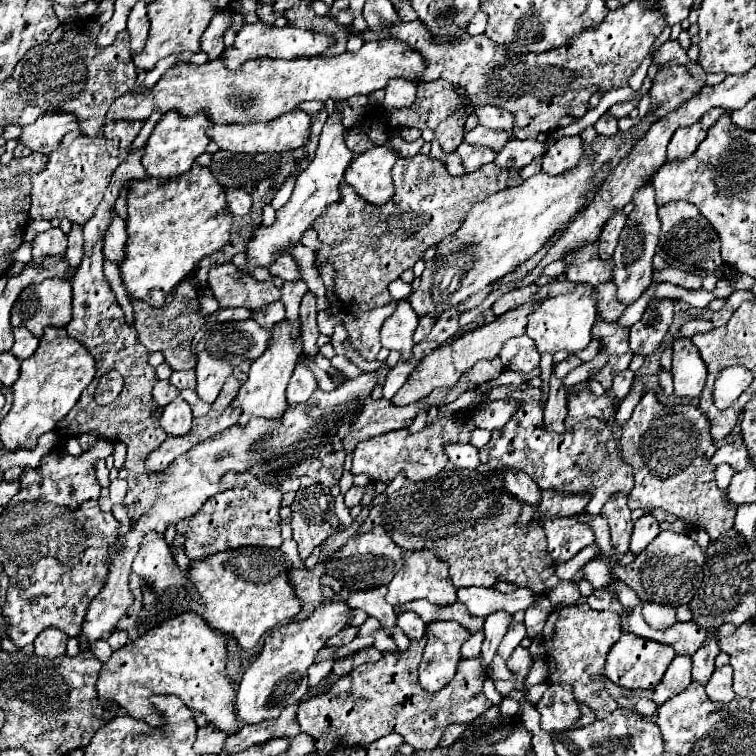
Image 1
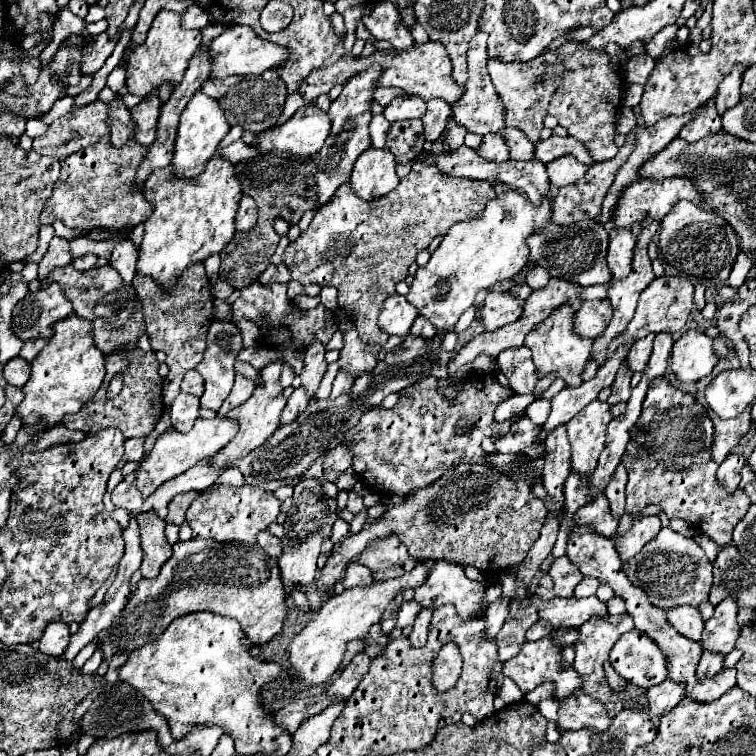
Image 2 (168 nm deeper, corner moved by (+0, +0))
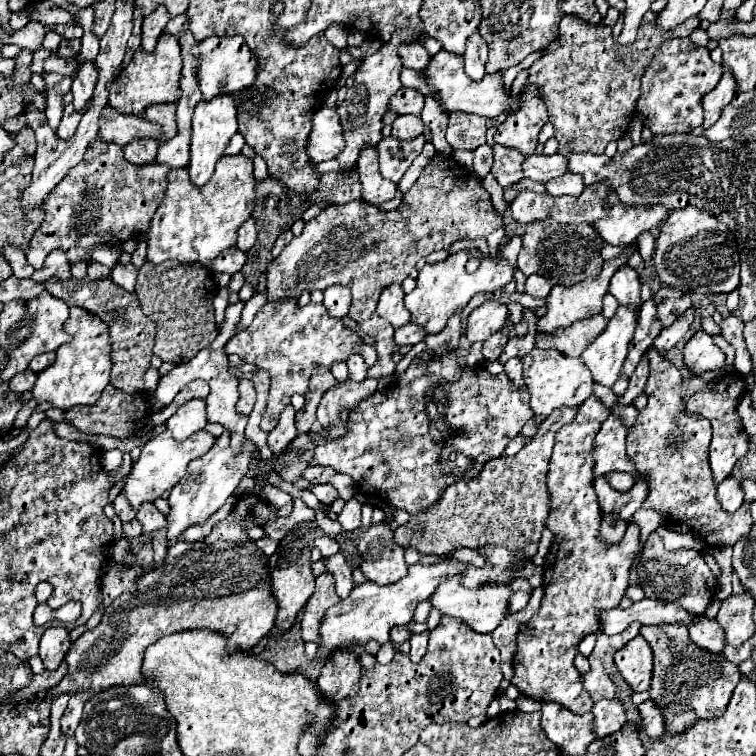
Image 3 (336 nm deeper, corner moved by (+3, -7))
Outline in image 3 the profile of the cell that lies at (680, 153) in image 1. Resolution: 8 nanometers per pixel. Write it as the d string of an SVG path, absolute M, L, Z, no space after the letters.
M724 70L722 80L718 82L718 86L710 94L704 96L704 124L702 124L704 130L708 130L718 120L722 108L726 104L730 104L730 100L734 98L734 92L736 92L734 78L728 70Z

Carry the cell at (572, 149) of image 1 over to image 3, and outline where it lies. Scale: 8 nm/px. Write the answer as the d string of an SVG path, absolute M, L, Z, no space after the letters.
M564 172L562 176L558 176L558 178L546 182L546 192L552 194L552 196L564 196L564 194L580 196L582 190L584 190L582 176L572 174L572 172Z

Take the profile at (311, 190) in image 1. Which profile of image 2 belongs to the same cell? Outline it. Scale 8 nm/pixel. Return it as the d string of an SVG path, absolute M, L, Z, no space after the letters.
M379 63L367 67L365 71L353 75L349 79L349 83L343 85L341 95L331 103L329 109L329 117L333 123L333 131L329 135L329 139L325 141L321 153L319 153L319 173L315 177L317 181L317 189L319 189L319 203L327 203L333 193L349 181L351 177L351 169L359 157L359 153L363 153L369 145L371 145L371 137L369 137L369 121L371 121L371 103L373 103L373 91L377 89L379 77L383 73L383 67Z

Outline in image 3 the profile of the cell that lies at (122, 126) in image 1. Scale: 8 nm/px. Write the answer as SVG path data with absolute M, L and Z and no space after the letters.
M150 104L150 108L146 108L142 118L150 120L162 128L160 142L168 142L178 132L178 128L176 128L176 104Z

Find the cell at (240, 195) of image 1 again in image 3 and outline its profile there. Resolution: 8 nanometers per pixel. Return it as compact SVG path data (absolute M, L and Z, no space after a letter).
M248 218L248 220L240 226L240 230L238 230L236 248L242 250L242 252L250 250L250 248L254 246L254 242L256 242L256 236L258 236L258 232L256 232L256 222L254 222L254 218Z

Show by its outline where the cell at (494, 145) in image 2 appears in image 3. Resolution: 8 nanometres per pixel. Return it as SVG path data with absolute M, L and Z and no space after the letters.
M494 144L492 150L494 150L492 174L496 176L496 180L502 188L506 188L510 184L516 184L518 180L524 178L522 168L520 168L524 156L518 150L506 148L506 146L500 146L500 144Z

